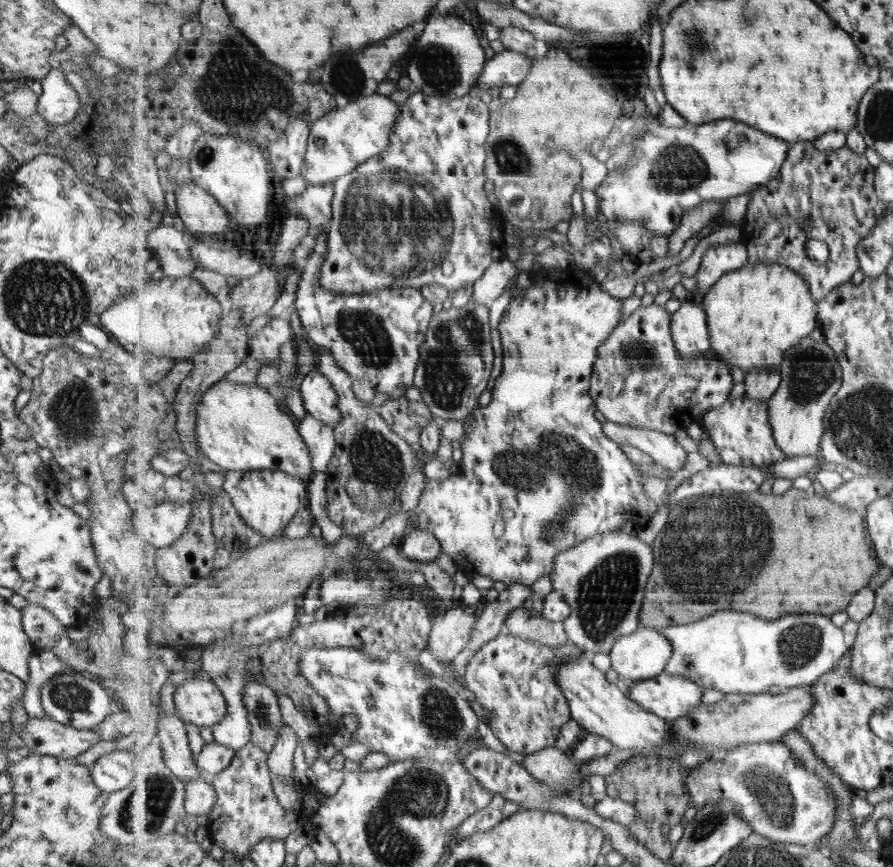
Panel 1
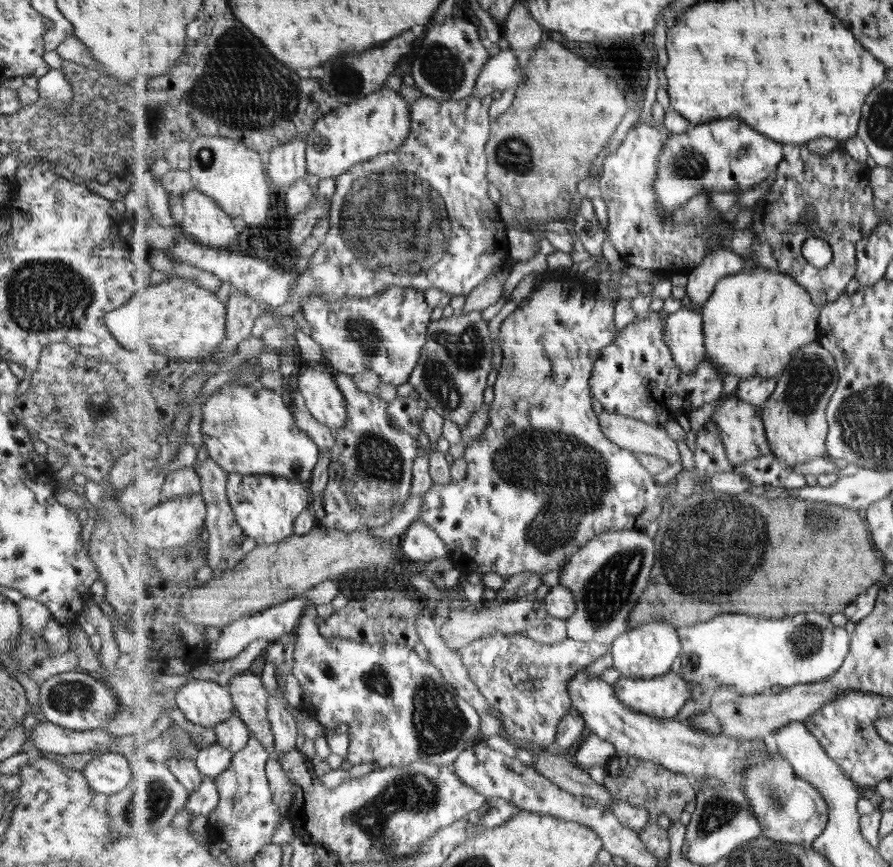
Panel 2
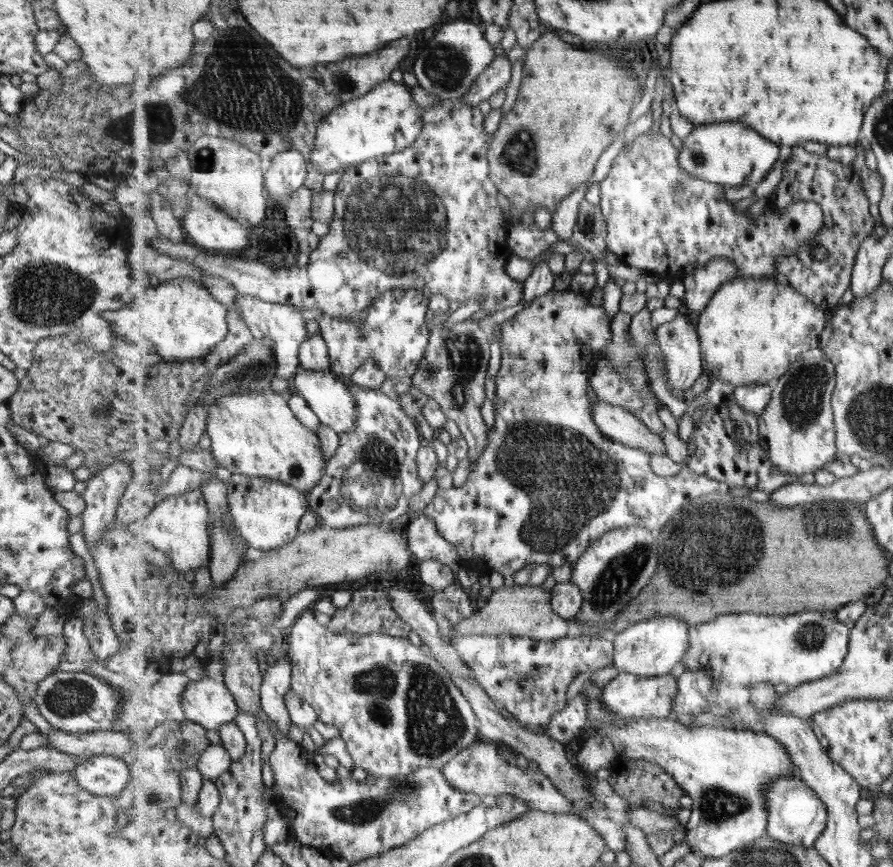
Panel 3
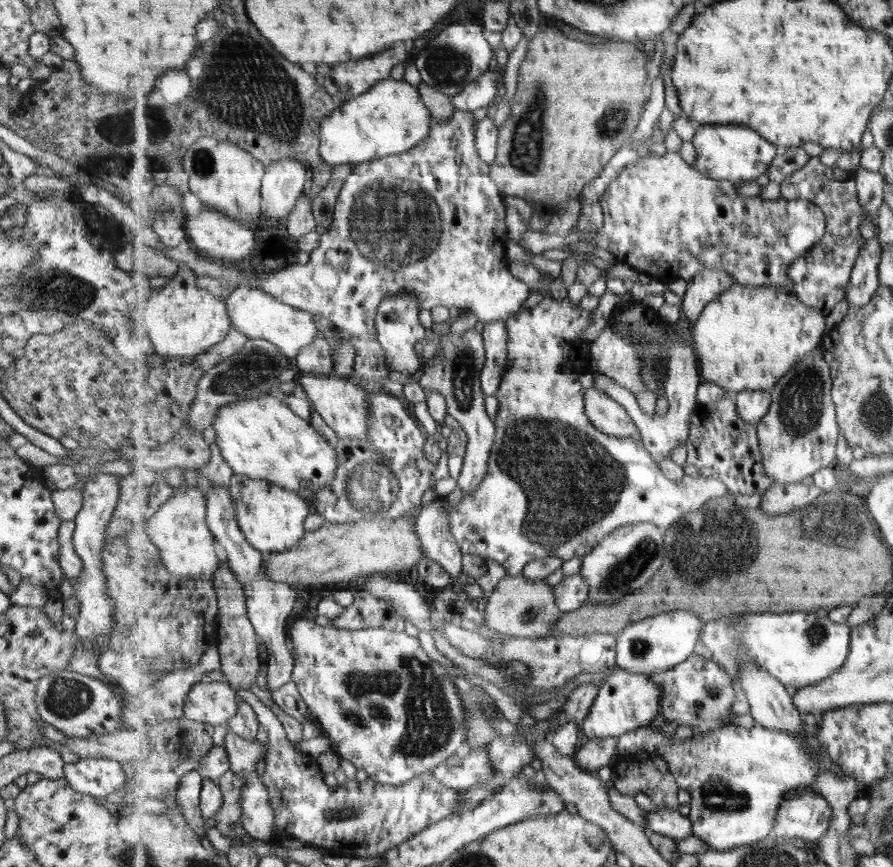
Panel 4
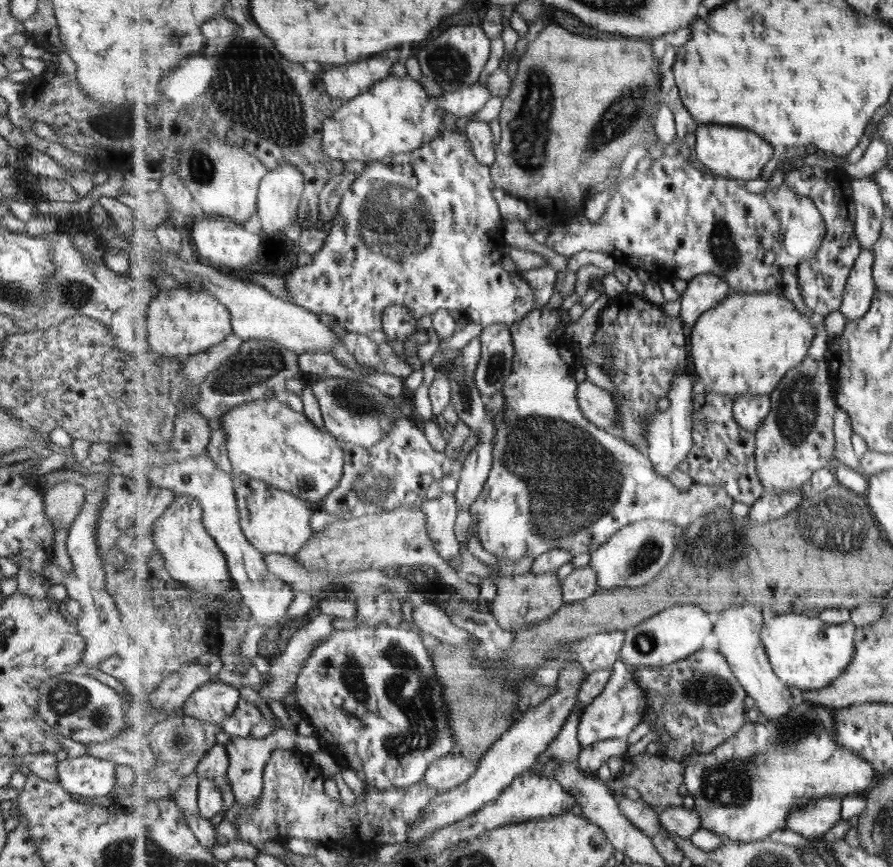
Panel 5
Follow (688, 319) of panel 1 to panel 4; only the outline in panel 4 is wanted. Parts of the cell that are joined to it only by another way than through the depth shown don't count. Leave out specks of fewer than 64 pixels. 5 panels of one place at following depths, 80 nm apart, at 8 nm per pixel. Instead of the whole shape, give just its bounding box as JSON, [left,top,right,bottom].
[592,320,703,463]

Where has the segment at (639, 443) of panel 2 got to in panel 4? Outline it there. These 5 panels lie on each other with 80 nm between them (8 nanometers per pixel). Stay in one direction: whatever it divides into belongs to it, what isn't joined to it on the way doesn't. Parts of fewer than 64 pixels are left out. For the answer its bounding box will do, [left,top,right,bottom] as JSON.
[585,387,642,440]

